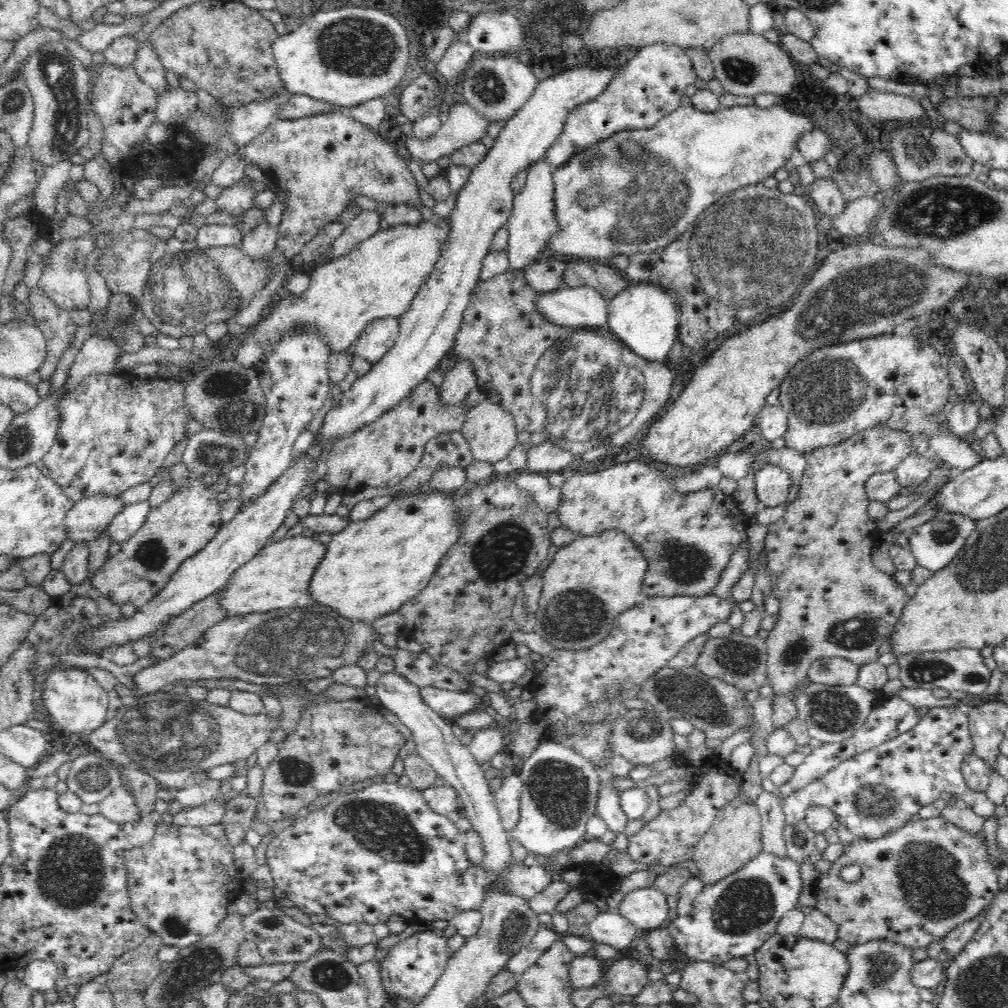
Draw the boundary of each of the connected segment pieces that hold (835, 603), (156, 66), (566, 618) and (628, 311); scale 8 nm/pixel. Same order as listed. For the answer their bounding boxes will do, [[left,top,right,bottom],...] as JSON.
[[764,427,912,699],[133,40,169,95],[535,530,649,651],[608,282,679,361]]

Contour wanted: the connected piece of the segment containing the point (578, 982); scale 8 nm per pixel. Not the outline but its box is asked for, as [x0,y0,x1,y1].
[569,954,607,989]

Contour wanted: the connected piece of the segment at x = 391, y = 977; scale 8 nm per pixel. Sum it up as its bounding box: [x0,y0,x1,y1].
[381,931,450,1005]

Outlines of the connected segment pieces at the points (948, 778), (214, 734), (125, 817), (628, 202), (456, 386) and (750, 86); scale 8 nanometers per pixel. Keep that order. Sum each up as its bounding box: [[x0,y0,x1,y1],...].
[[783,705,995,840],[85,690,280,804],[99,786,141,823],[547,102,816,263],[438,359,476,407],[707,33,796,96]]

